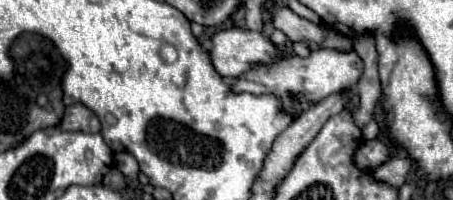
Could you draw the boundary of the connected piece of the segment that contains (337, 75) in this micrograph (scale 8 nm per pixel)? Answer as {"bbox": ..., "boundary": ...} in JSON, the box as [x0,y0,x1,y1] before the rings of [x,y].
{"bbox":[234,50,362,112],"boundary":[[[318,50],[312,52],[308,58],[300,56],[286,56],[276,64],[266,64],[252,68],[250,72],[242,74],[234,80],[234,92],[252,92],[252,94],[266,94],[272,92],[284,100],[284,108],[288,112],[302,112],[308,106],[324,100],[332,92],[340,92],[342,88],[356,86],[362,74],[362,60],[356,52],[338,52],[338,50]]]}

